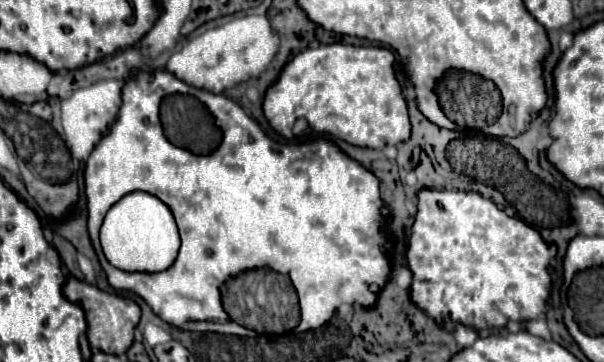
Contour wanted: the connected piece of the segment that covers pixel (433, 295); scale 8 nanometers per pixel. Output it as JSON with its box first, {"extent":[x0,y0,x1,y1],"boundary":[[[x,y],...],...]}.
{"extent":[406,189,556,331],"boundary":[[[424,189],[418,193],[418,197],[420,197],[418,215],[416,215],[414,225],[412,225],[412,235],[408,239],[406,257],[408,257],[408,267],[414,273],[412,301],[422,311],[426,311],[434,321],[438,321],[438,325],[446,325],[446,331],[454,331],[458,325],[466,325],[472,329],[494,329],[494,327],[506,327],[508,321],[530,321],[530,319],[544,319],[546,317],[546,299],[550,297],[550,285],[552,285],[552,275],[550,275],[548,267],[550,267],[550,261],[556,257],[554,243],[546,243],[536,229],[532,229],[530,225],[526,225],[524,221],[520,221],[516,217],[508,217],[502,209],[498,209],[490,199],[482,197],[480,193]]]}

